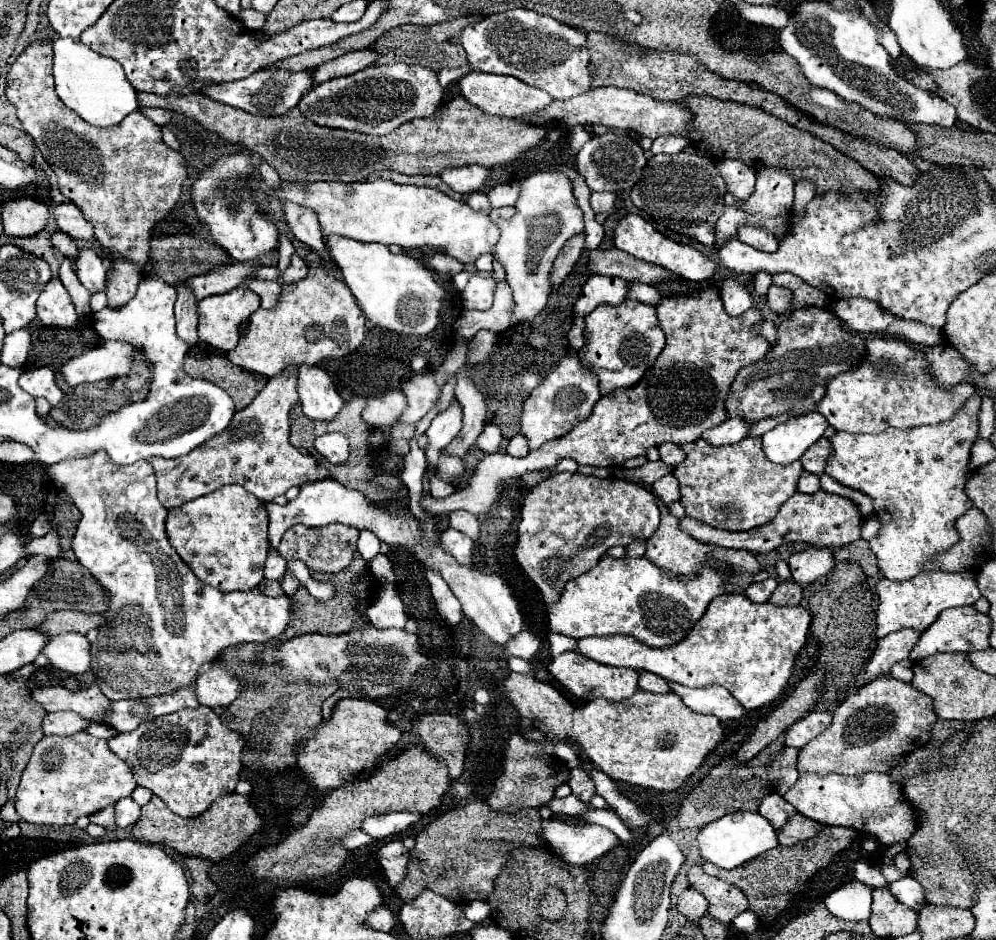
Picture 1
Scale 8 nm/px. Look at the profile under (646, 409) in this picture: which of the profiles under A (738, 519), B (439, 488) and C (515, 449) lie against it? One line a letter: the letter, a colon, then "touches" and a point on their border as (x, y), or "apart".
A: touches (691, 442)
B: touches (445, 496)
C: touches (517, 456)

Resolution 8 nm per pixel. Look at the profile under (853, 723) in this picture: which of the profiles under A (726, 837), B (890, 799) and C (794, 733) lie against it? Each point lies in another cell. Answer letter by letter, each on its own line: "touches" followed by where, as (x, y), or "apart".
A: apart
B: touches (842, 774)
C: touches (818, 734)

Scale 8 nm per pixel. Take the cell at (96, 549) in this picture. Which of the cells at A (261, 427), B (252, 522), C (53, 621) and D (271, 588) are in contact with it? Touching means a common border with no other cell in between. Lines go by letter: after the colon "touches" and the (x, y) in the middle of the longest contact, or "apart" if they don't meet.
A: touches (155, 487)
B: touches (190, 568)
C: touches (105, 621)
D: touches (266, 595)

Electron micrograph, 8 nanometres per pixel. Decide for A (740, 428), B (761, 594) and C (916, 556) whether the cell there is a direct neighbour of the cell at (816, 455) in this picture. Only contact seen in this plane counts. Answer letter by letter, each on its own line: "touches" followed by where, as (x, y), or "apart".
A: apart
B: apart
C: touches (828, 455)

